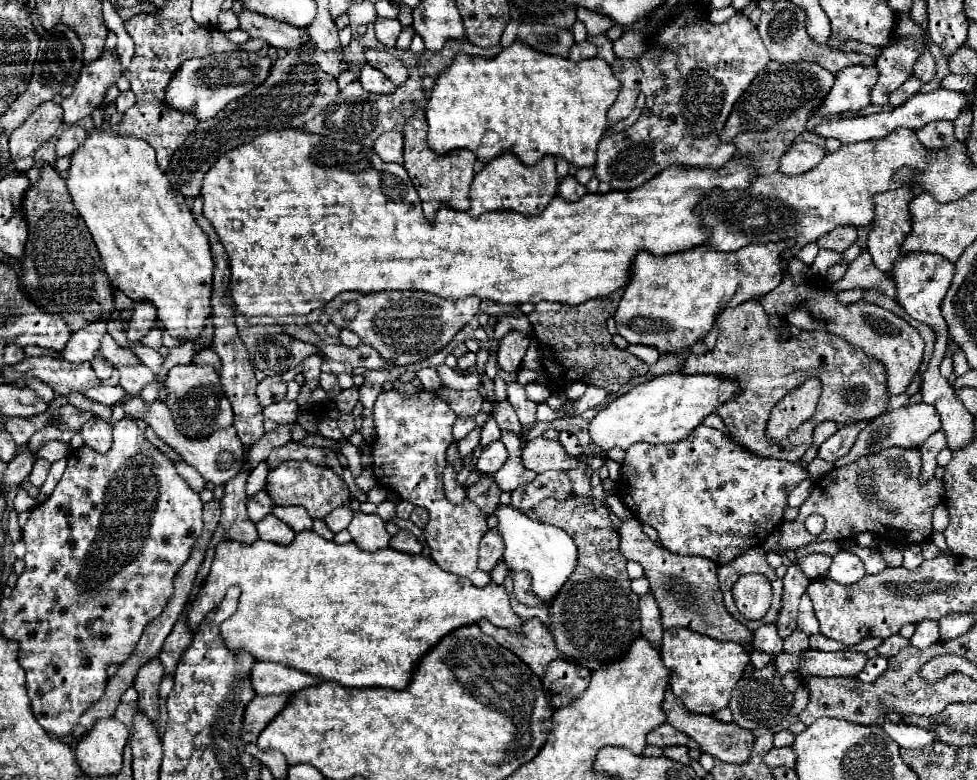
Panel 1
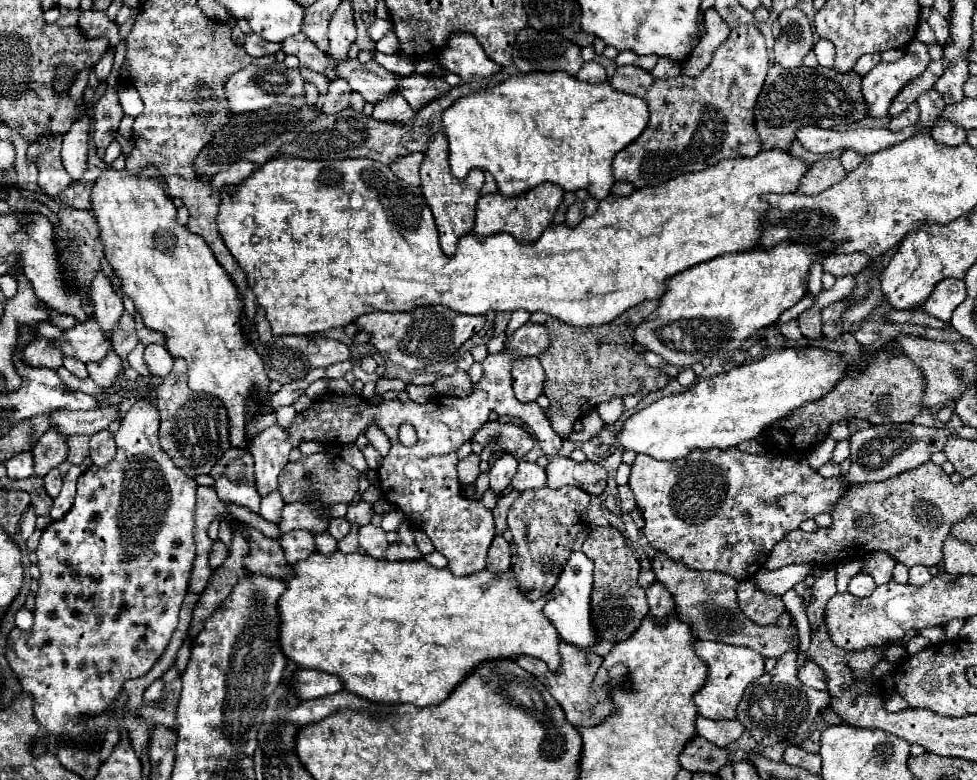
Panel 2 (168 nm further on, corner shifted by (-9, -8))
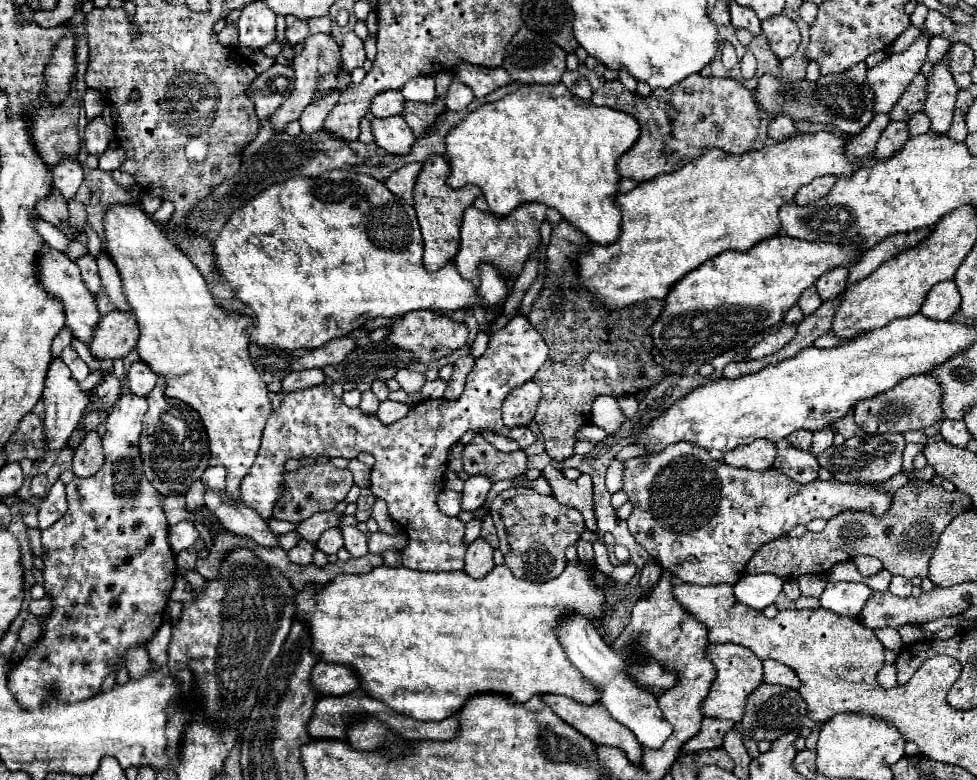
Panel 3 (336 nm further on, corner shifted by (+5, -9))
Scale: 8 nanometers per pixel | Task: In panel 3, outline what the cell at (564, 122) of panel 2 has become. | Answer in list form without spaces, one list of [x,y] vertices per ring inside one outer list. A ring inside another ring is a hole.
[[[532,84],[520,86],[514,94],[504,96],[494,104],[484,104],[470,112],[460,126],[448,132],[448,164],[450,180],[448,186],[462,188],[474,184],[482,190],[488,208],[494,216],[506,218],[514,208],[526,202],[540,202],[548,208],[556,208],[562,218],[580,230],[592,244],[616,242],[620,236],[620,206],[614,202],[618,196],[618,158],[628,152],[640,136],[638,122],[624,112],[610,110],[606,106],[594,106],[592,102],[580,100],[564,84]]]

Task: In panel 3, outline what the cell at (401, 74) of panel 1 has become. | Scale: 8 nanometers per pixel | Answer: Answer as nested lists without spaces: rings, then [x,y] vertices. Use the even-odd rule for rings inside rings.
[[[438,98],[434,104],[420,104],[420,102],[414,104],[414,102],[406,102],[404,120],[412,128],[414,136],[420,138],[420,134],[426,134],[434,126],[436,118],[440,114],[444,114],[444,110],[446,110],[446,104],[444,104],[442,98]]]

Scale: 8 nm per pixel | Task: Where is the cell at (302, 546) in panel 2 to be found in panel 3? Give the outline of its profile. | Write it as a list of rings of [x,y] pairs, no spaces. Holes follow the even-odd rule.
[[[300,540],[298,546],[294,546],[292,550],[288,550],[288,558],[290,562],[294,564],[300,564],[300,566],[308,566],[312,564],[312,554],[316,550],[316,544],[314,542],[304,542]]]

